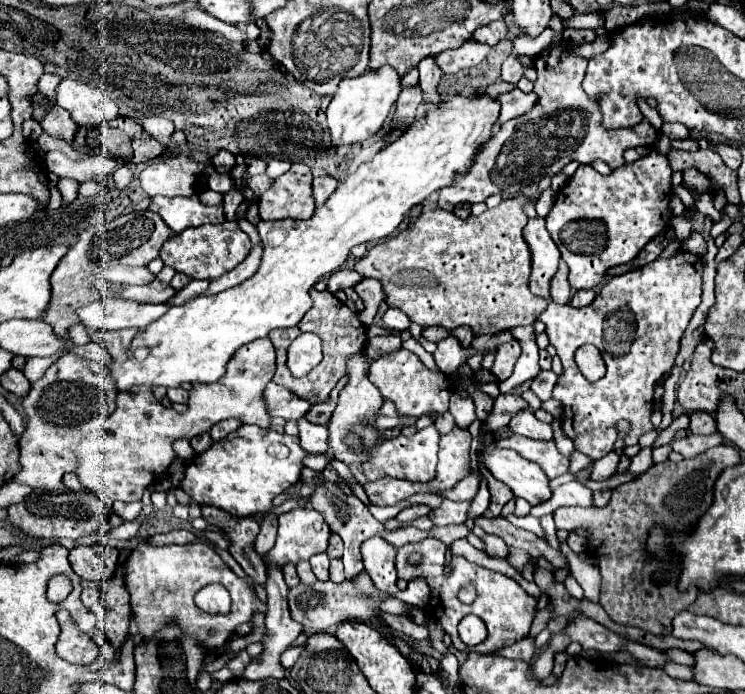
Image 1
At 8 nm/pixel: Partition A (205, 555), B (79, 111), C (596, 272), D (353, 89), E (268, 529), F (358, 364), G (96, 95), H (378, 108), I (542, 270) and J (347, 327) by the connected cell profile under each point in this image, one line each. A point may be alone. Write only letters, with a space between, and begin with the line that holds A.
A
B G
C
D H
E
F
I
J

